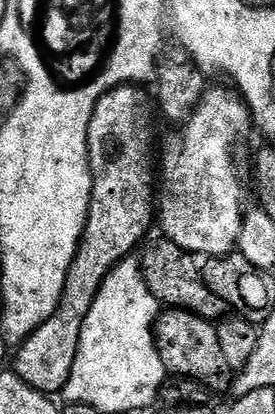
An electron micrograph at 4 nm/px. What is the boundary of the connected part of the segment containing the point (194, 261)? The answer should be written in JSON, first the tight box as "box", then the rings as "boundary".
{"box":[140,238,231,322],"boundary":[[[161,238],[158,244],[153,244],[146,250],[145,256],[140,257],[141,267],[144,269],[147,286],[151,294],[162,305],[169,308],[182,308],[184,312],[195,314],[199,318],[210,322],[220,322],[230,315],[231,309],[219,294],[215,294],[207,286],[205,274],[198,257],[193,253],[175,246],[175,242]]]}

